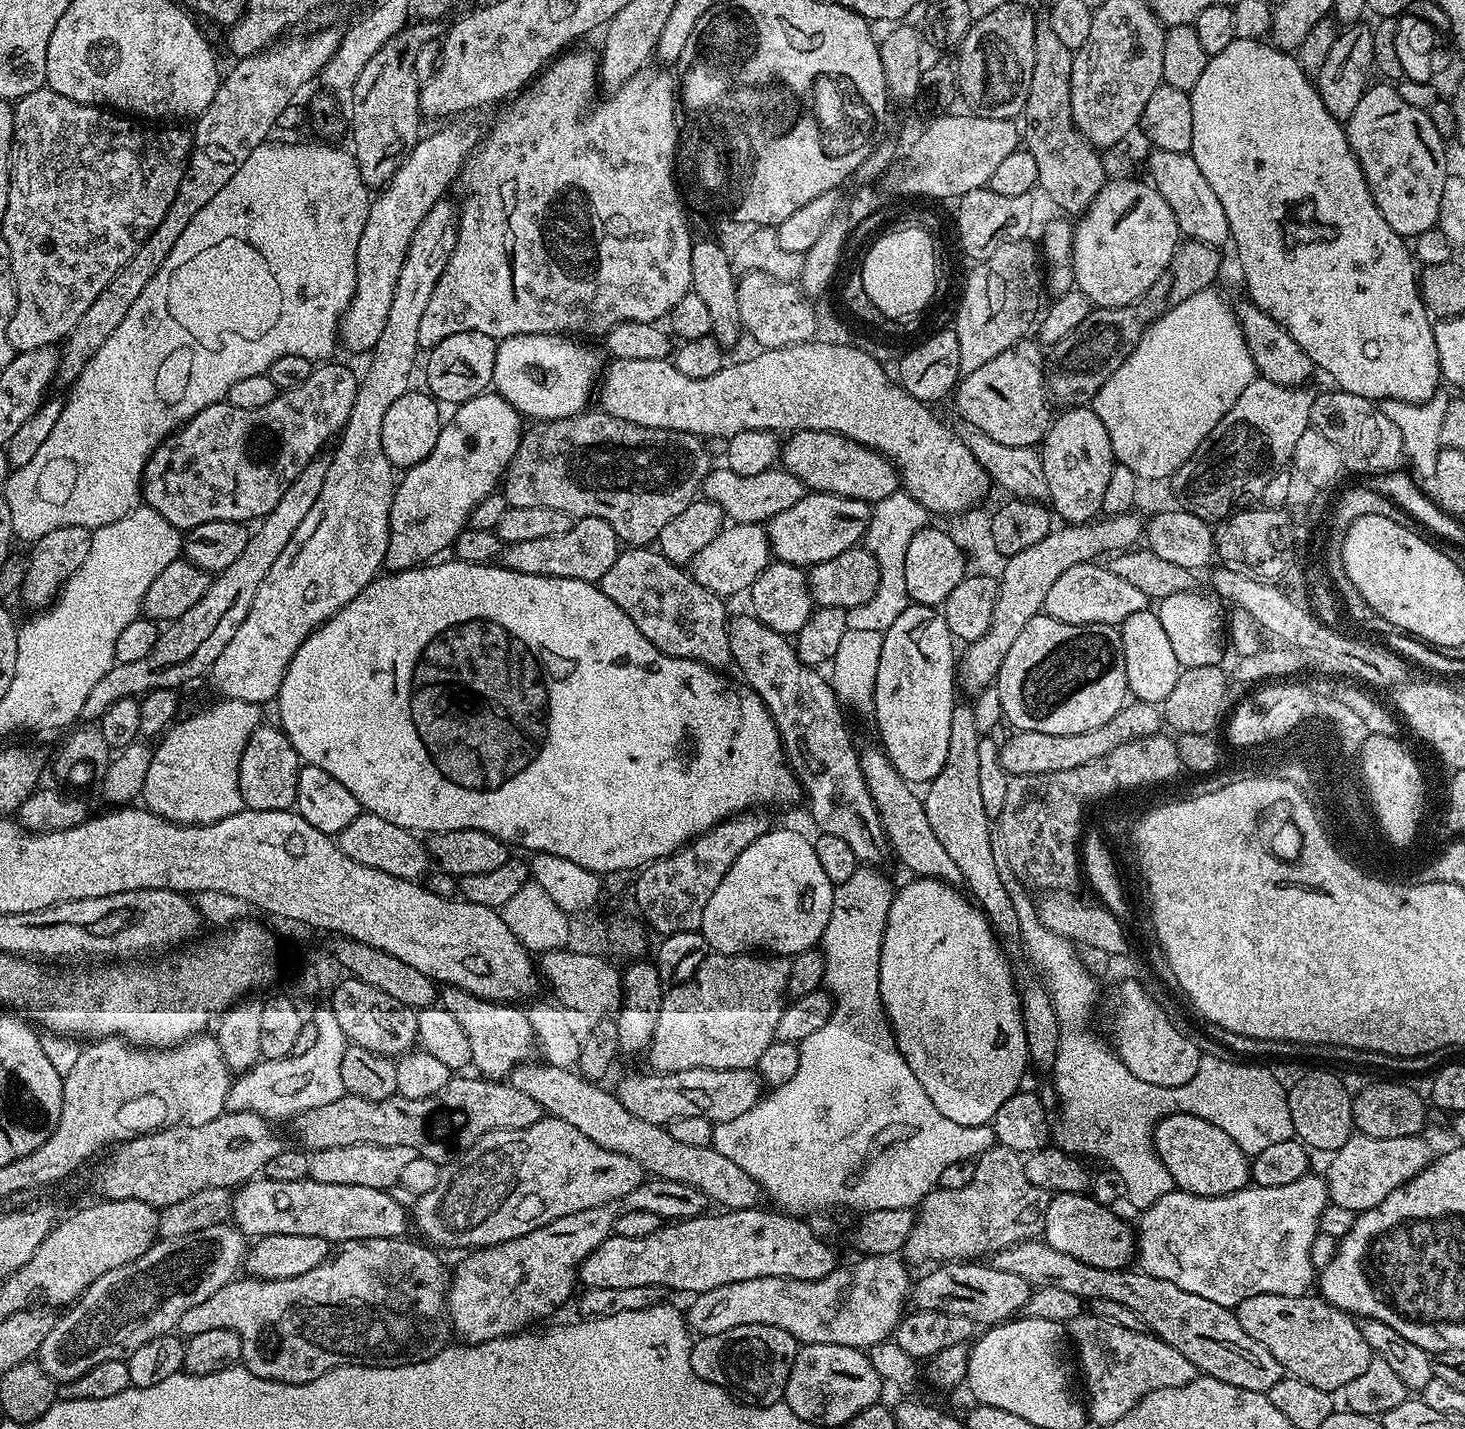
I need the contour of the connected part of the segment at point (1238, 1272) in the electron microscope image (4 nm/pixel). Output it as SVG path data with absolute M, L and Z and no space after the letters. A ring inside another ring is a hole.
M1309 1174L1277 1188L1249 1186L1225 1196L1199 1196L1173 1190L1158 1202L1143 1209L1138 1224L1138 1264L1154 1278L1166 1278L1190 1294L1199 1294L1218 1302L1218 1306L1235 1309L1254 1294L1303 1296L1314 1284L1311 1246L1320 1231L1319 1216L1329 1205L1328 1182L1323 1175Z

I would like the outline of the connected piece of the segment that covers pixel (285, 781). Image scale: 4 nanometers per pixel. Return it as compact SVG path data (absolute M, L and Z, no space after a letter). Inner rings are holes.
M268 722L250 734L246 750L242 750L242 762L238 770L238 786L242 790L245 807L254 810L289 811L296 803L298 774L302 767L299 754L279 727L271 728Z

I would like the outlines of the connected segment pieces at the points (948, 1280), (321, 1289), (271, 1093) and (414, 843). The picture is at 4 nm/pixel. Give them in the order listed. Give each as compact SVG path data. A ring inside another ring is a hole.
M944 1262L933 1272L928 1272L920 1281L913 1283L910 1288L910 1304L917 1312L922 1310L938 1310L942 1314L962 1314L962 1318L970 1318L973 1325L991 1326L1002 1324L1005 1320L1013 1319L1023 1313L1026 1302L1034 1291L1026 1278L1018 1278L1018 1274L1009 1274L1007 1270L994 1270L988 1262Z
M370 1238L369 1240L343 1241L339 1245L340 1253L337 1256L335 1253L331 1259L314 1266L314 1270L309 1270L307 1274L298 1274L298 1278L282 1278L281 1280L237 1278L231 1280L229 1284L222 1286L222 1290L210 1294L210 1298L206 1298L206 1302L198 1302L198 1306L194 1306L190 1310L186 1310L186 1314L182 1314L178 1325L179 1335L187 1338L194 1334L203 1334L205 1330L234 1330L234 1334L238 1334L238 1338L242 1342L240 1359L243 1367L248 1368L250 1374L254 1374L258 1378L277 1380L283 1384L305 1384L330 1370L342 1367L343 1364L361 1364L371 1368L393 1368L394 1366L410 1366L418 1362L426 1362L430 1358L434 1358L444 1348L449 1347L448 1336L453 1335L446 1303L450 1272L449 1269L444 1269L443 1262L435 1256L437 1253L427 1243L415 1244L414 1241L408 1239Z
M324 1006L310 1016L310 1022L318 1026L318 1038L306 1054L291 1055L281 1060L261 1059L248 1072L237 1075L231 1081L226 1094L224 1111L257 1112L259 1116L295 1118L299 1112L314 1110L314 1106L326 1106L338 1102L346 1095L342 1086L342 1054L350 1046L338 1018L334 1018L331 1006Z
M364 812L354 818L354 822L340 832L338 843L347 856L354 858L354 862L362 862L362 866L382 870L394 878L419 881L430 868L428 849L419 835L394 826L394 822L386 822L386 818L378 818L373 812Z

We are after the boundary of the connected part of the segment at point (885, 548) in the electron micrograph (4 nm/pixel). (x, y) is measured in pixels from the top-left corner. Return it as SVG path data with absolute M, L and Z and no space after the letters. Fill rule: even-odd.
M898 490L889 498L884 498L873 505L864 546L868 552L874 554L879 564L878 590L874 592L873 598L862 606L847 609L848 628L869 631L873 635L882 634L894 624L898 615L908 608L910 599L906 590L906 577L904 577L906 550L914 535L927 527L929 522L929 512L913 496L903 490Z

